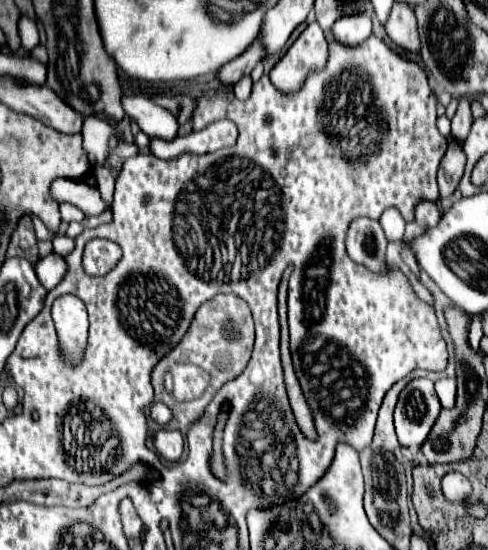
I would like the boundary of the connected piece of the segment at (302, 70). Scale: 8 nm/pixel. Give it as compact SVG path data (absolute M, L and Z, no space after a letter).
M314 21L302 31L302 35L294 41L286 55L276 63L269 78L282 93L296 93L302 89L306 77L312 71L320 71L326 67L326 61L328 39L322 27Z

